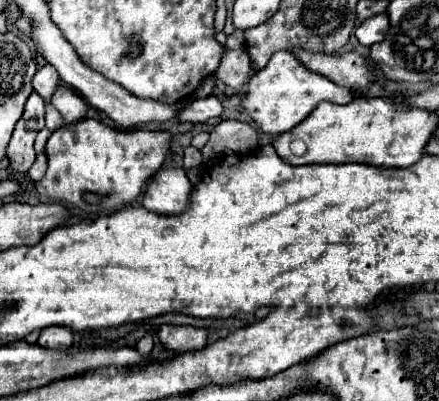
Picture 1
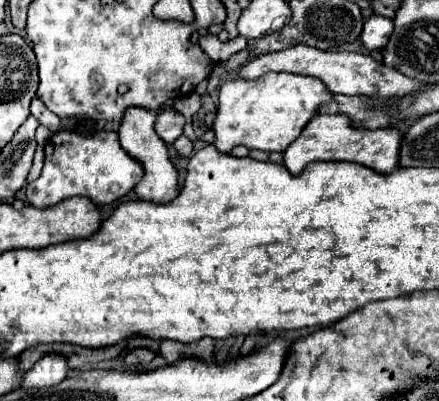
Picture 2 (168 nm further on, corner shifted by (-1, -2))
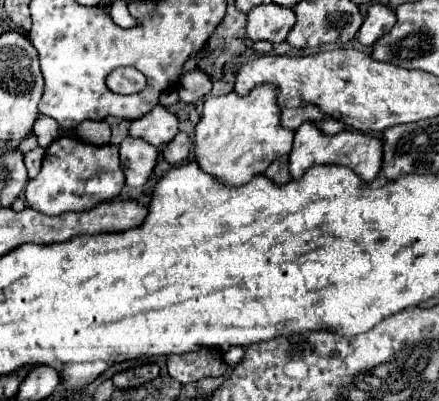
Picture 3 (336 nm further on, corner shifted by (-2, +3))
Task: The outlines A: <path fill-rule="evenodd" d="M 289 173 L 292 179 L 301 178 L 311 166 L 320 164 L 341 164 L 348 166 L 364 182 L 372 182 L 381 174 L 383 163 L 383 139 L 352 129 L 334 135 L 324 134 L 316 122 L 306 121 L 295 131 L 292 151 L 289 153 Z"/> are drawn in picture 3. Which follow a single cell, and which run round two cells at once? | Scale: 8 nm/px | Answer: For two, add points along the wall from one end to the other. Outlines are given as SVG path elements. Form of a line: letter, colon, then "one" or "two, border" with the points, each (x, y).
A: one

